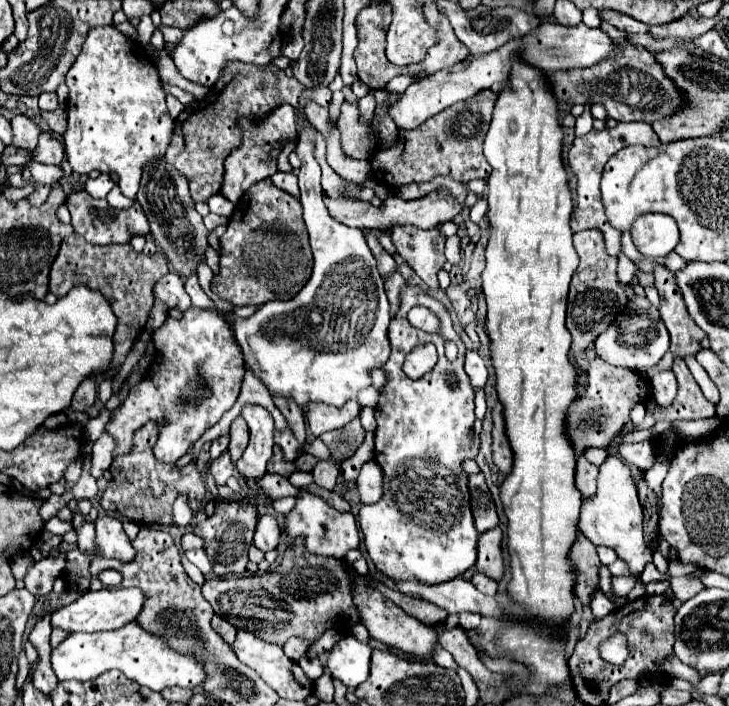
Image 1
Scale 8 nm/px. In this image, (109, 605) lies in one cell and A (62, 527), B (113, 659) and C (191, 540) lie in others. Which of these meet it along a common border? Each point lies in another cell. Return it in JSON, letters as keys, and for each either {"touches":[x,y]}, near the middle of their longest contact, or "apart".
{"A":"apart","B":{"touches":[102,630]},"C":"apart"}

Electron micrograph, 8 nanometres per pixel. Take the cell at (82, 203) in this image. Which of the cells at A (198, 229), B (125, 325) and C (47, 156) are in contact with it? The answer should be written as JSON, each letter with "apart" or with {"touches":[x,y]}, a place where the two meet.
{"A":{"touches":[145,215]},"B":{"touches":[97,244]},"C":"apart"}

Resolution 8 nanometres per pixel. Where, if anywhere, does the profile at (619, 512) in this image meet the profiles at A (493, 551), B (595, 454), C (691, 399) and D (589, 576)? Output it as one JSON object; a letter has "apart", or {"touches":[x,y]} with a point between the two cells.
{"A":"apart","B":{"touches":[604,459]},"C":"apart","D":{"touches":[588,538]}}

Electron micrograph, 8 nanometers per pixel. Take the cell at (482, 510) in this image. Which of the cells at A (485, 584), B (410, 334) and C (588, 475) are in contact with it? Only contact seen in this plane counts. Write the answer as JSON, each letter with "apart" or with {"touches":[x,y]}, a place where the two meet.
{"A":"apart","B":{"touches":[471,506]},"C":"apart"}

